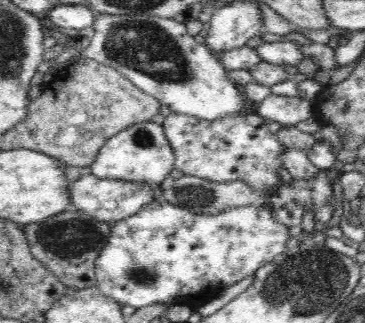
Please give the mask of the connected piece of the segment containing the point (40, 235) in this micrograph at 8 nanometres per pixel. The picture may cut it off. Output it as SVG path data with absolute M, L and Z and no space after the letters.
M77 209L53 215L43 222L24 225L31 254L69 288L96 286L95 261L111 232L109 223L91 218Z

